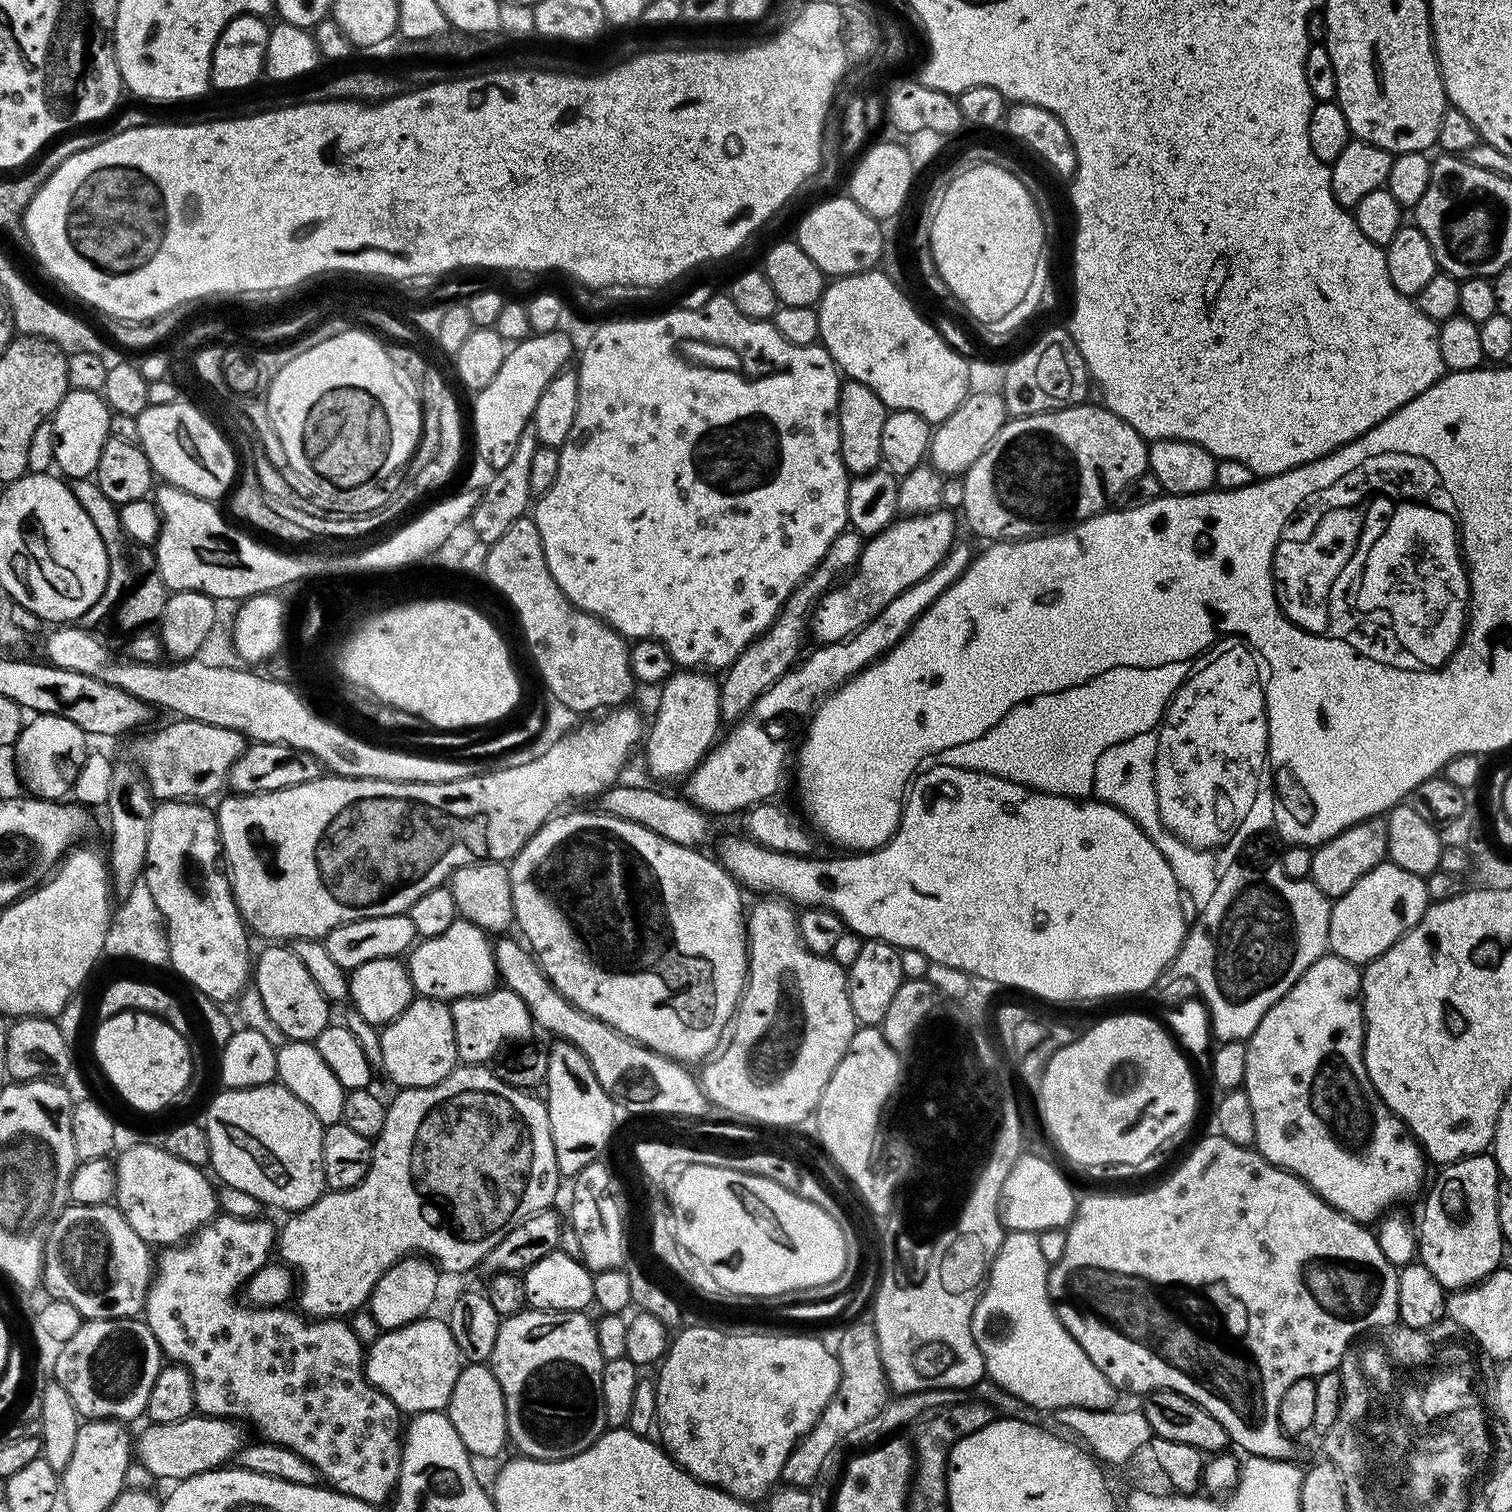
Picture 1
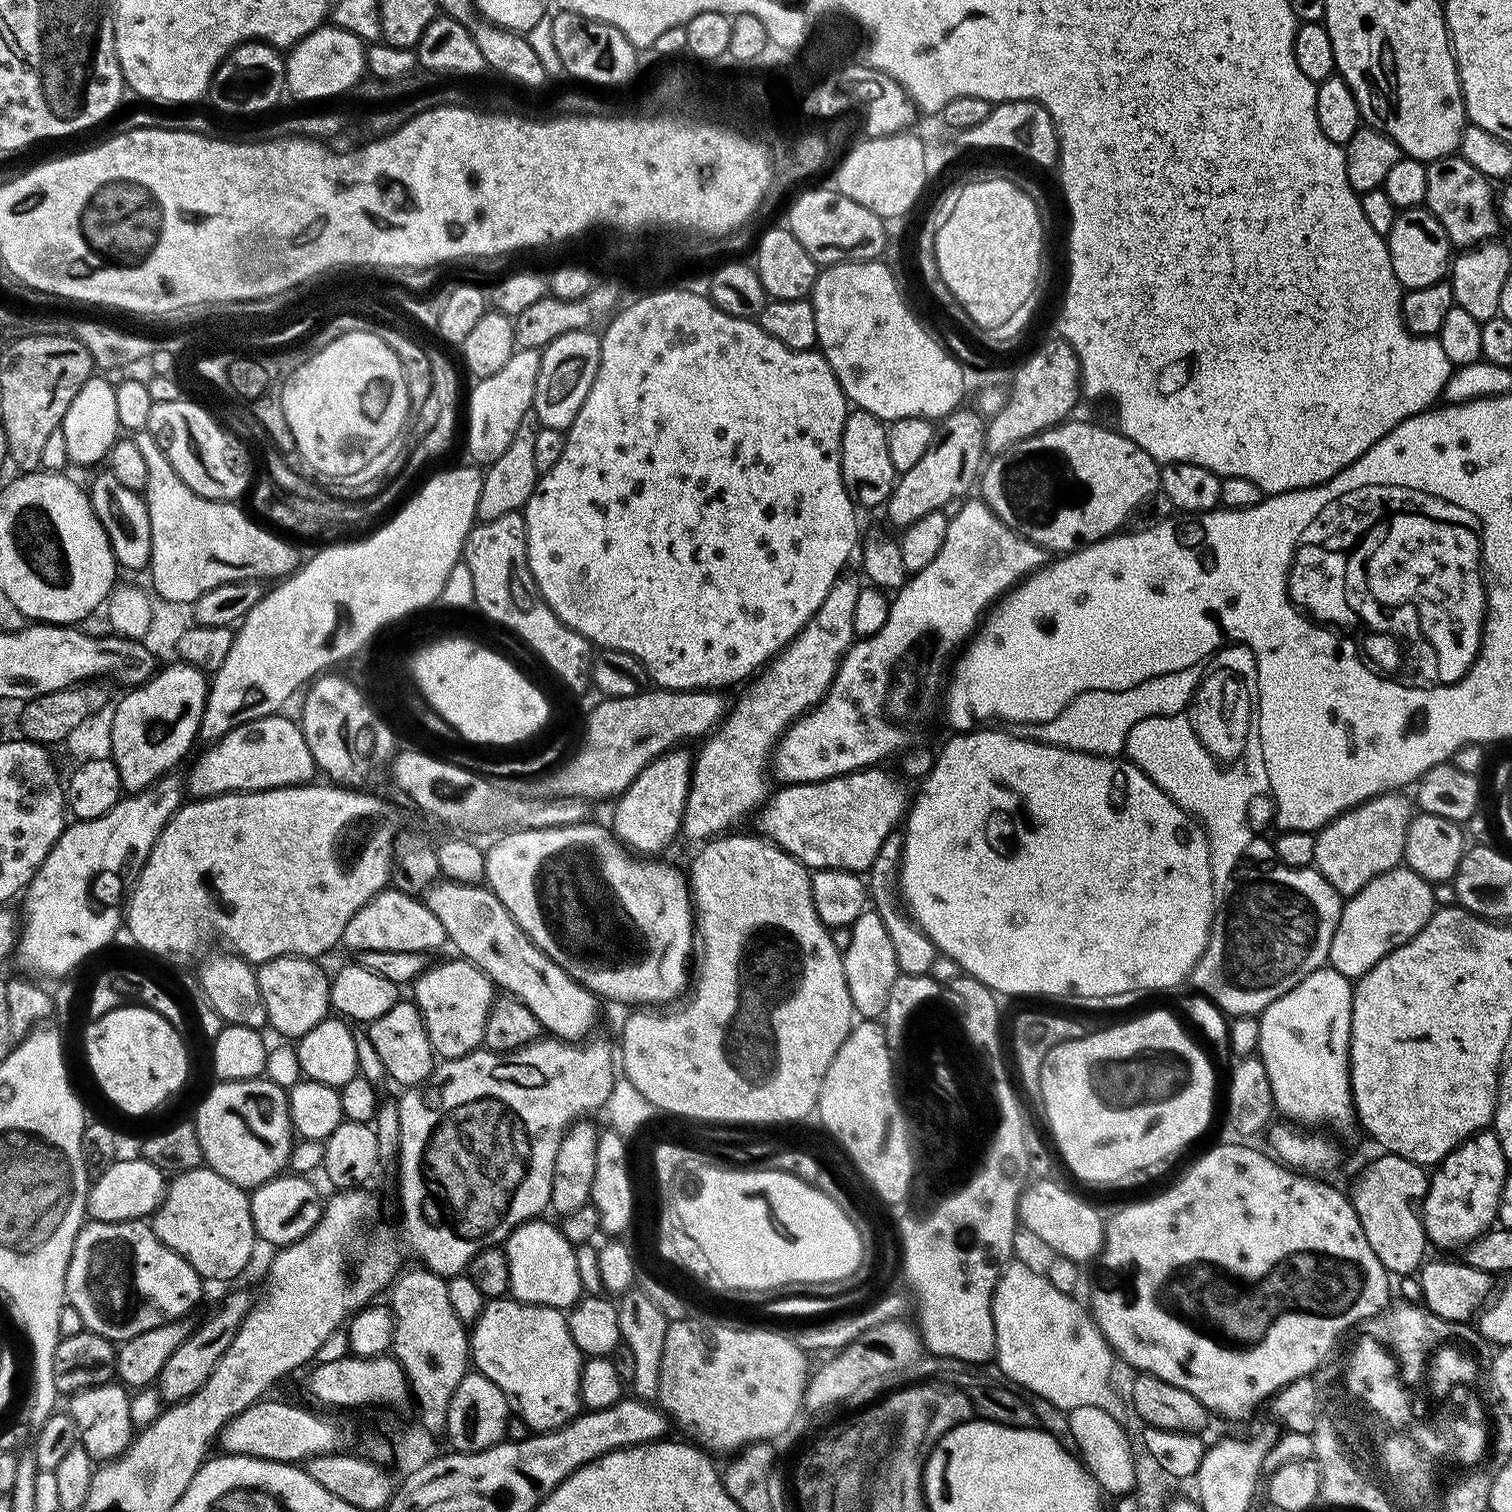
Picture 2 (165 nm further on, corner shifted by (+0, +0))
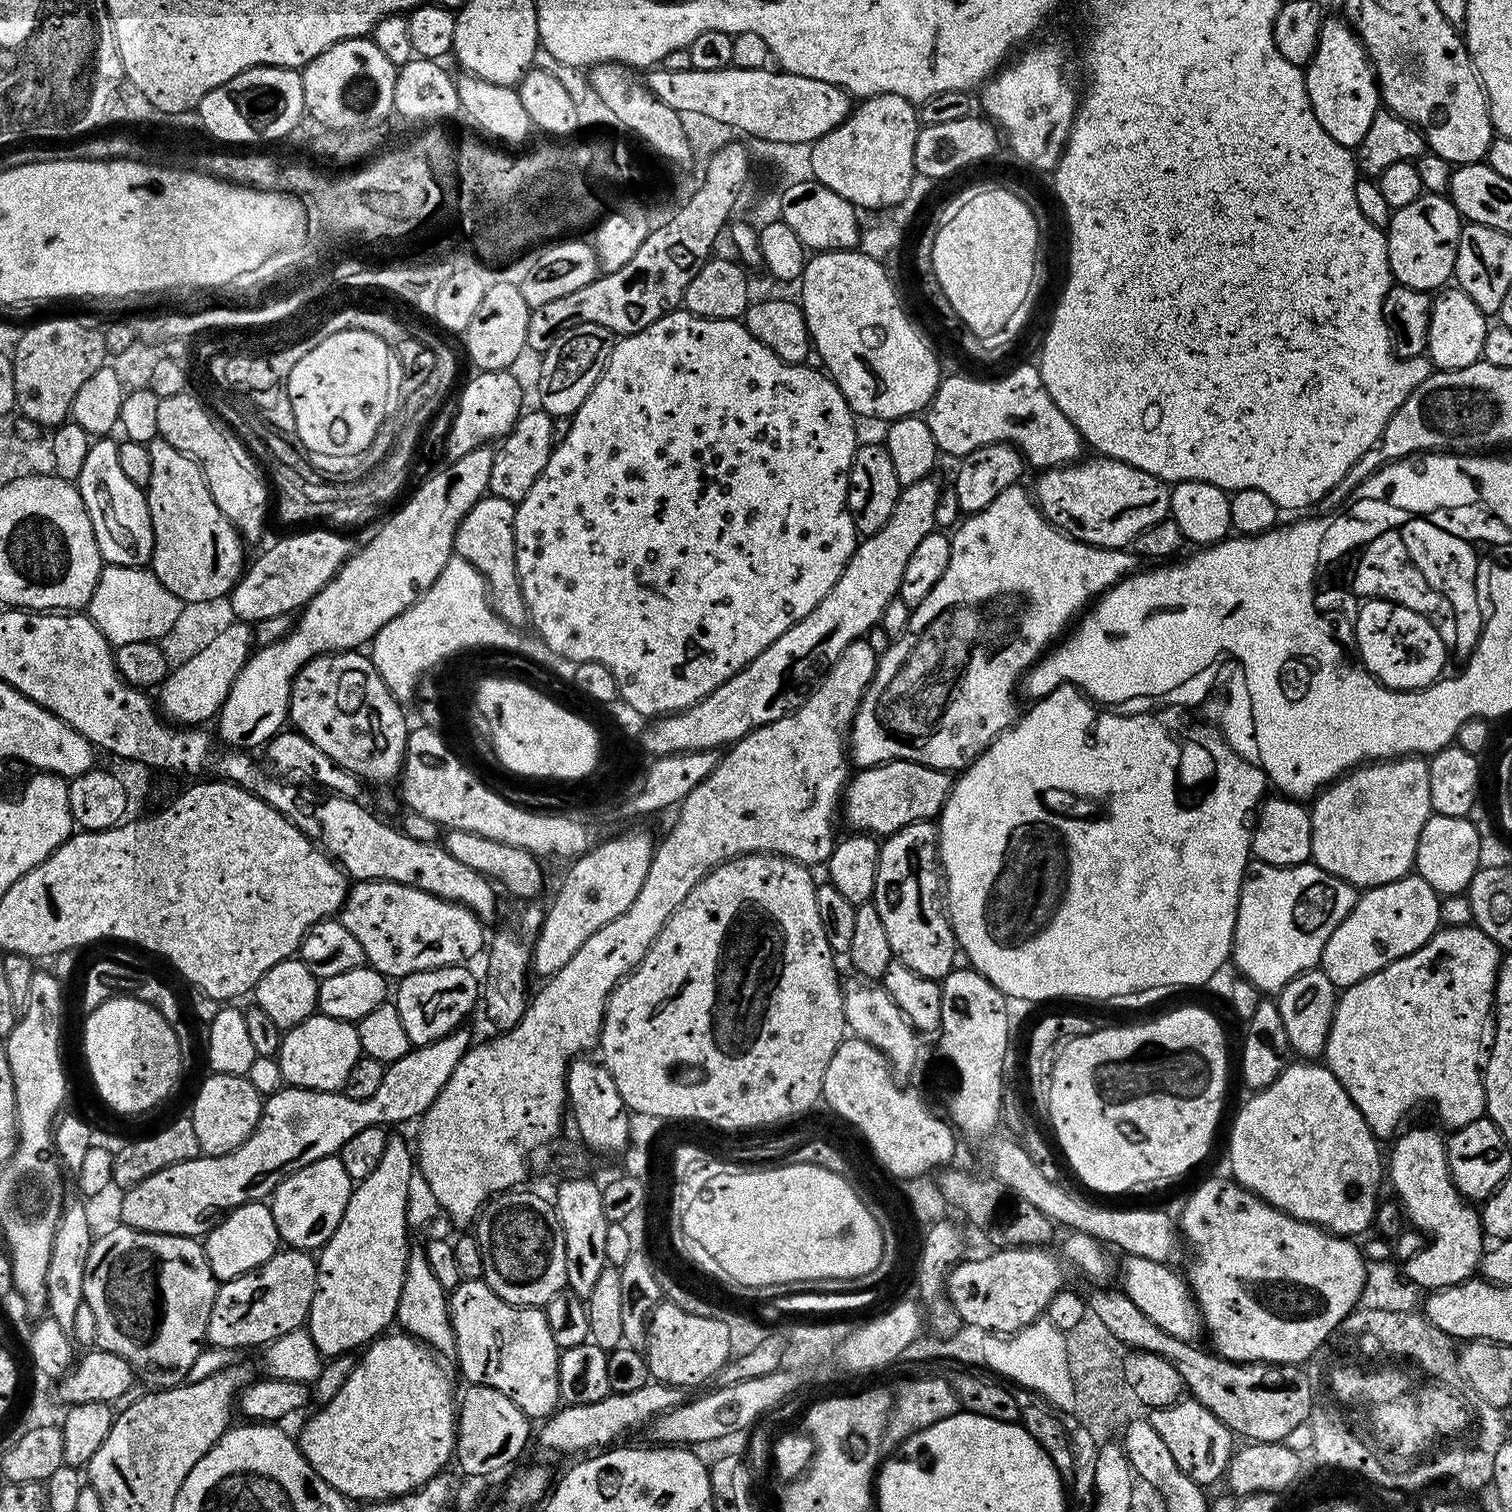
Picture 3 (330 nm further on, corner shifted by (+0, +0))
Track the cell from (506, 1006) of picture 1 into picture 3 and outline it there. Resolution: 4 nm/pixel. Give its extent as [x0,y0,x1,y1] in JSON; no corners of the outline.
[394,964,482,1046]

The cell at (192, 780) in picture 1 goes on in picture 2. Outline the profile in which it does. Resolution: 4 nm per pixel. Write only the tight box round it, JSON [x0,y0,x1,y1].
[186,714,318,798]

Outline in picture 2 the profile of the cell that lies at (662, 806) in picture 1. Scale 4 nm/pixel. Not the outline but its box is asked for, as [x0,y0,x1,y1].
[756,766,910,873]

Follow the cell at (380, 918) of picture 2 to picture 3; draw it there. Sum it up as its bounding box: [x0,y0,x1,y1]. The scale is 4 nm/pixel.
[338,880,486,978]

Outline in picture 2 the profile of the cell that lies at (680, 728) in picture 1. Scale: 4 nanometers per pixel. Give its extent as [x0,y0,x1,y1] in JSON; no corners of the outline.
[610,746,694,854]

